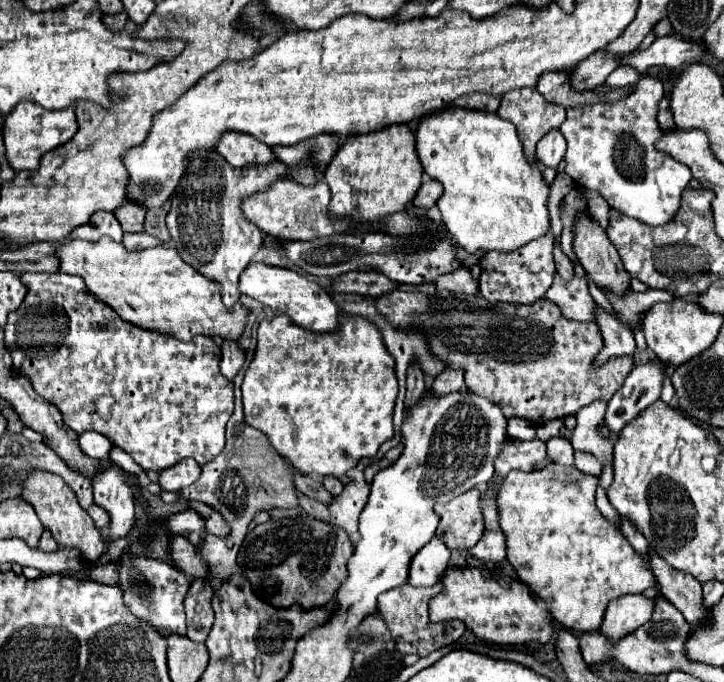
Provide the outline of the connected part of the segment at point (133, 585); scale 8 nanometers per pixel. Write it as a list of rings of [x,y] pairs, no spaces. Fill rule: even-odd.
[[[124,553],[118,561],[120,589],[124,593],[124,603],[130,613],[152,625],[162,637],[182,635],[186,637],[186,615],[184,615],[184,595],[190,589],[190,577],[174,569],[166,559],[152,559],[146,555]]]

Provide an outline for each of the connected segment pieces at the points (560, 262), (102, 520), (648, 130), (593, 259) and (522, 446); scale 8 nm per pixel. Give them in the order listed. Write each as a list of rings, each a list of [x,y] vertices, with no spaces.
[[[554,247],[554,263],[556,263],[556,271],[560,277],[564,279],[570,279],[574,275],[574,269],[572,269],[572,263],[570,259],[562,253],[560,247]]]
[[[92,505],[86,513],[92,517],[94,525],[96,525],[100,531],[104,531],[104,529],[110,525],[110,523],[108,523],[108,513],[106,513],[104,509],[100,509],[98,505]]]
[[[618,67],[606,79],[608,87],[630,89],[624,101],[576,105],[566,109],[566,121],[560,131],[568,141],[566,173],[582,189],[600,193],[608,205],[626,217],[658,227],[674,219],[680,207],[680,195],[688,187],[690,169],[656,151],[654,143],[660,137],[656,123],[658,101],[664,97],[662,81],[640,77],[632,67]]]
[[[580,213],[580,217],[574,221],[574,251],[578,255],[578,261],[582,263],[586,275],[592,279],[592,283],[598,287],[598,289],[608,289],[610,293],[628,293],[630,291],[630,279],[622,261],[620,261],[620,255],[616,253],[614,245],[610,243],[606,231],[596,223],[592,221],[590,217],[586,217],[586,213]]]
[[[508,439],[504,441],[504,449],[500,451],[500,457],[494,461],[494,475],[504,479],[512,469],[520,471],[536,471],[538,463],[546,457],[546,443],[540,439],[532,441],[518,441]]]

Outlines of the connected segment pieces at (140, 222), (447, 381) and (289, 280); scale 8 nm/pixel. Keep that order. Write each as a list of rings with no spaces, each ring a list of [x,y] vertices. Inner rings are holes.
[[[126,201],[122,207],[116,209],[116,219],[120,221],[122,229],[128,233],[142,233],[144,231],[144,215],[146,211],[132,201]]]
[[[444,369],[430,385],[430,391],[436,395],[436,397],[444,397],[448,393],[454,393],[454,391],[460,391],[464,385],[464,375],[462,371],[454,371],[454,369]]]
[[[250,263],[240,275],[240,293],[268,305],[276,315],[288,315],[296,325],[302,325],[308,331],[332,333],[340,327],[338,323],[340,307],[316,281],[302,277],[296,271],[272,267],[264,263]]]

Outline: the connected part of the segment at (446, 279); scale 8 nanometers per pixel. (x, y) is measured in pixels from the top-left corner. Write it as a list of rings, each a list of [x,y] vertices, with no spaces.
[[[462,267],[462,269],[456,269],[452,273],[440,275],[436,279],[436,287],[448,289],[454,293],[476,293],[478,291],[478,279],[472,277],[468,267]]]

